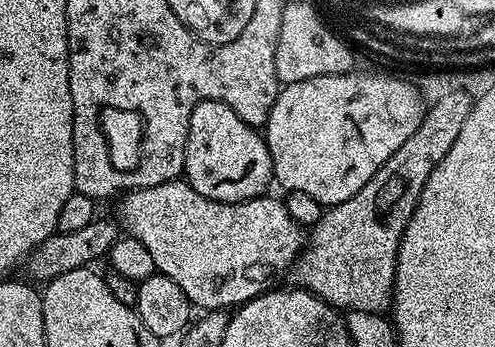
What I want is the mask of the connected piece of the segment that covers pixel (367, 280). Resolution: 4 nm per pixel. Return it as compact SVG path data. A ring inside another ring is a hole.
M446 91L434 104L425 108L422 124L380 169L348 201L327 207L320 221L309 228L302 252L288 272L293 286L302 287L343 312L363 311L380 315L391 310L394 302L394 278L400 241L404 229L420 201L420 193L432 177L432 169L444 161L444 153L456 145L475 96L466 91Z

